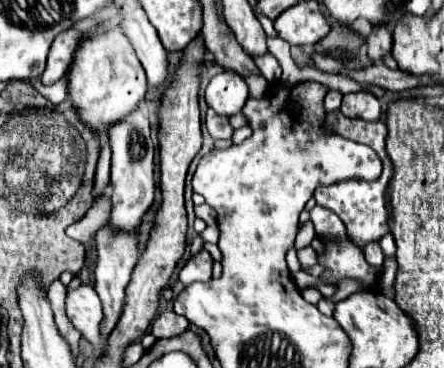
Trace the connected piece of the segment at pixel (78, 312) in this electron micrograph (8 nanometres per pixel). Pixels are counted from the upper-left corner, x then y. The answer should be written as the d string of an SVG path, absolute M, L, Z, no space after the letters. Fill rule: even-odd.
M80 285L76 289L68 289L66 295L66 315L74 323L74 327L86 339L100 339L98 327L102 321L102 301L94 293L92 285Z

